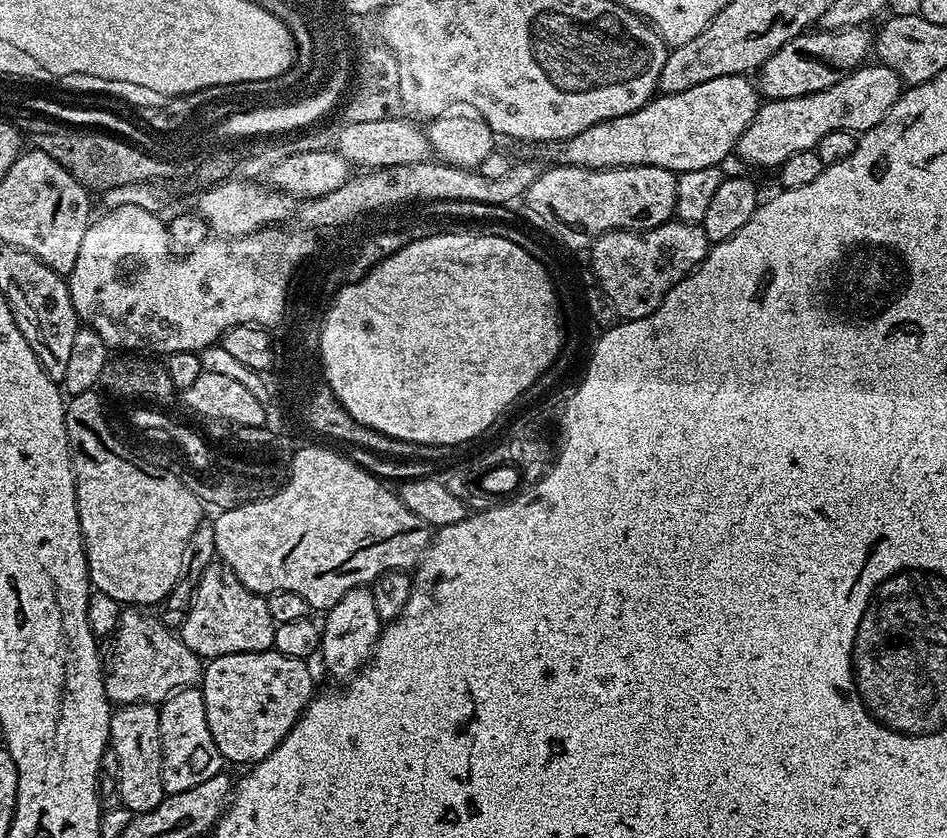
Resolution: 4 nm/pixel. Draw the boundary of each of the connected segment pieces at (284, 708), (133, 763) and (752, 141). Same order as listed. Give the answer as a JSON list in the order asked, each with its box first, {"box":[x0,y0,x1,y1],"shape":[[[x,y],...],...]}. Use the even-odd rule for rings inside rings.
[{"box":[202,650,312,766],"shape":[[[275,650],[250,654],[222,654],[213,656],[202,668],[202,691],[206,702],[206,722],[218,746],[221,757],[232,764],[251,766],[266,758],[290,734],[296,719],[312,701],[312,672],[309,665],[298,658],[290,658]]]},{"box":[110,704,166,813],"shape":[[[122,704],[112,713],[110,751],[117,755],[117,793],[119,803],[132,813],[154,810],[166,795],[162,786],[162,746],[160,745],[160,709],[154,704]]]},{"box":[735,62,902,169],"shape":[[[868,62],[821,92],[806,94],[802,98],[765,99],[750,126],[746,126],[742,138],[738,138],[735,155],[760,168],[779,169],[790,154],[815,148],[830,130],[863,134],[878,126],[878,122],[886,118],[890,106],[898,102],[901,91],[902,81],[897,72],[879,62]]]}]

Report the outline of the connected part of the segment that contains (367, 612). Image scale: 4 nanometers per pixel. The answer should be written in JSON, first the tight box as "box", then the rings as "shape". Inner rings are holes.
{"box":[319,586,382,681],"shape":[[[361,586],[348,590],[338,602],[334,602],[332,608],[323,613],[323,616],[319,655],[324,656],[324,664],[334,679],[347,681],[371,660],[380,640],[382,621],[377,608],[374,607],[371,587]]]}

